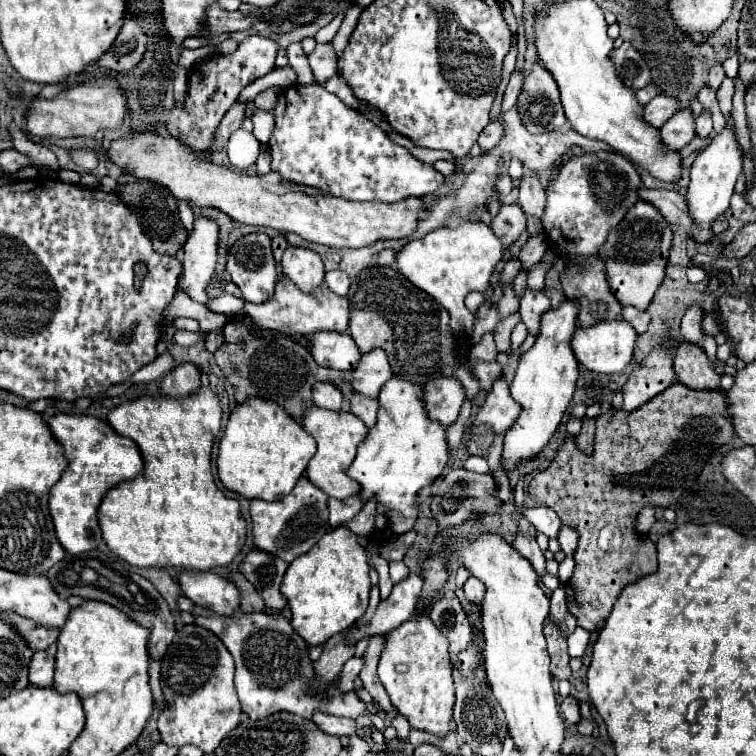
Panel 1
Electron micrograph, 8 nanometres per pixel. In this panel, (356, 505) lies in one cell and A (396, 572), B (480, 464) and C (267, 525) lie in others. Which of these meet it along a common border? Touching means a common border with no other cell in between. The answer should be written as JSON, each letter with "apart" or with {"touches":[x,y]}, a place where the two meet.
{"A":"apart","B":"apart","C":{"touches":[328,512]}}

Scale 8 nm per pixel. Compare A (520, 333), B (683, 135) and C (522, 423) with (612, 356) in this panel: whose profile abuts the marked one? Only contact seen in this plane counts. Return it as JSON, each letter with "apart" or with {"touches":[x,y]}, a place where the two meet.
{"A":"apart","B":"apart","C":{"touches":[572,347]}}

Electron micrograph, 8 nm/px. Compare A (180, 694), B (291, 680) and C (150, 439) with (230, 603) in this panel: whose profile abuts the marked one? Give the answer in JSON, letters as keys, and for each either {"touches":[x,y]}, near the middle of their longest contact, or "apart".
{"A":"apart","B":{"touches":[216,612]},"C":{"touches":[193,571]}}

